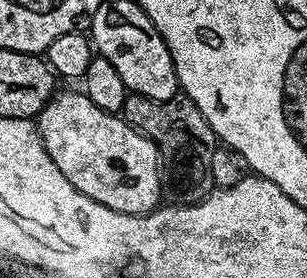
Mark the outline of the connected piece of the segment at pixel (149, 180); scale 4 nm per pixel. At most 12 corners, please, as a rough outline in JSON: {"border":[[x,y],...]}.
{"border":[[85,91],[36,118],[76,190],[137,216],[159,207],[158,148]]}

